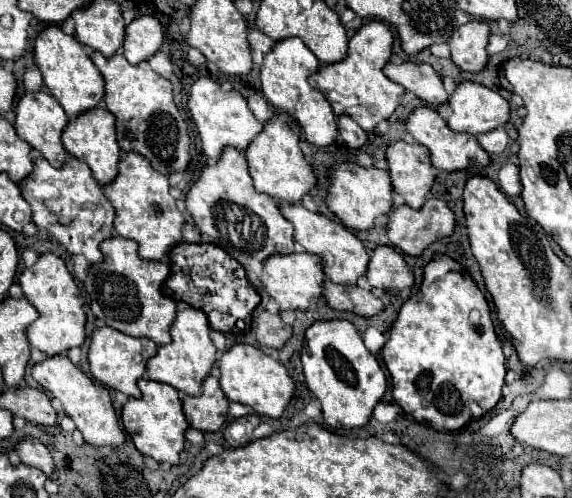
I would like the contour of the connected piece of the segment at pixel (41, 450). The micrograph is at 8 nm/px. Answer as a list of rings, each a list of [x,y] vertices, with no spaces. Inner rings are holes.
[[[24,438],[24,440],[20,440],[16,452],[20,454],[22,464],[34,466],[34,468],[42,470],[48,478],[52,478],[52,474],[54,474],[54,460],[52,460],[50,450],[40,440]]]

